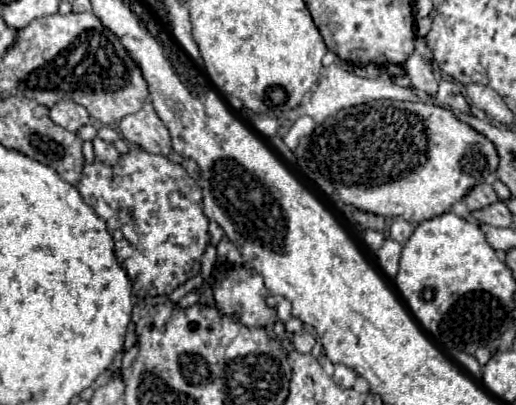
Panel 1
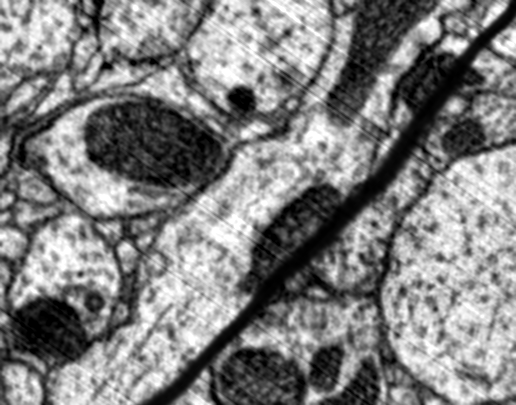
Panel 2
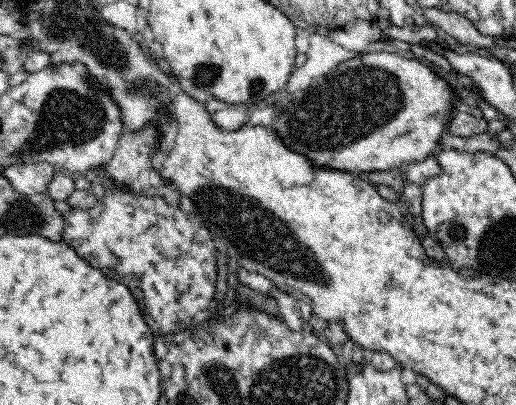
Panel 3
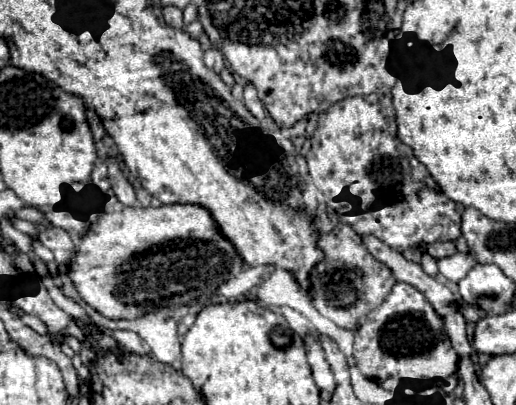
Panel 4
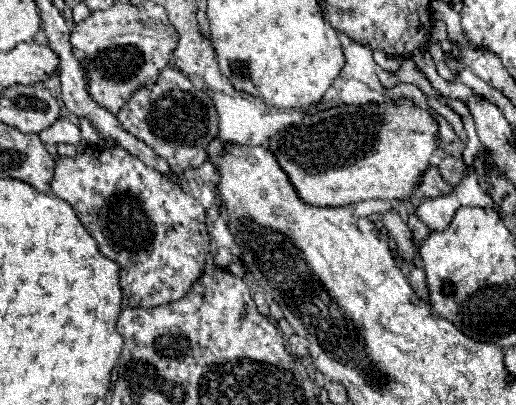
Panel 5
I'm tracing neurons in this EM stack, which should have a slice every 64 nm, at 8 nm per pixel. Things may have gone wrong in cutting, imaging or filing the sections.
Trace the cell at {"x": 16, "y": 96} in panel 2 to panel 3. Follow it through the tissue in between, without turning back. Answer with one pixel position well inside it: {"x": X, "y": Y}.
{"x": 458, "y": 26}

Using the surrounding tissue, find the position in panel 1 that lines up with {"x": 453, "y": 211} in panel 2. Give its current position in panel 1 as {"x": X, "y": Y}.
{"x": 55, "y": 217}

